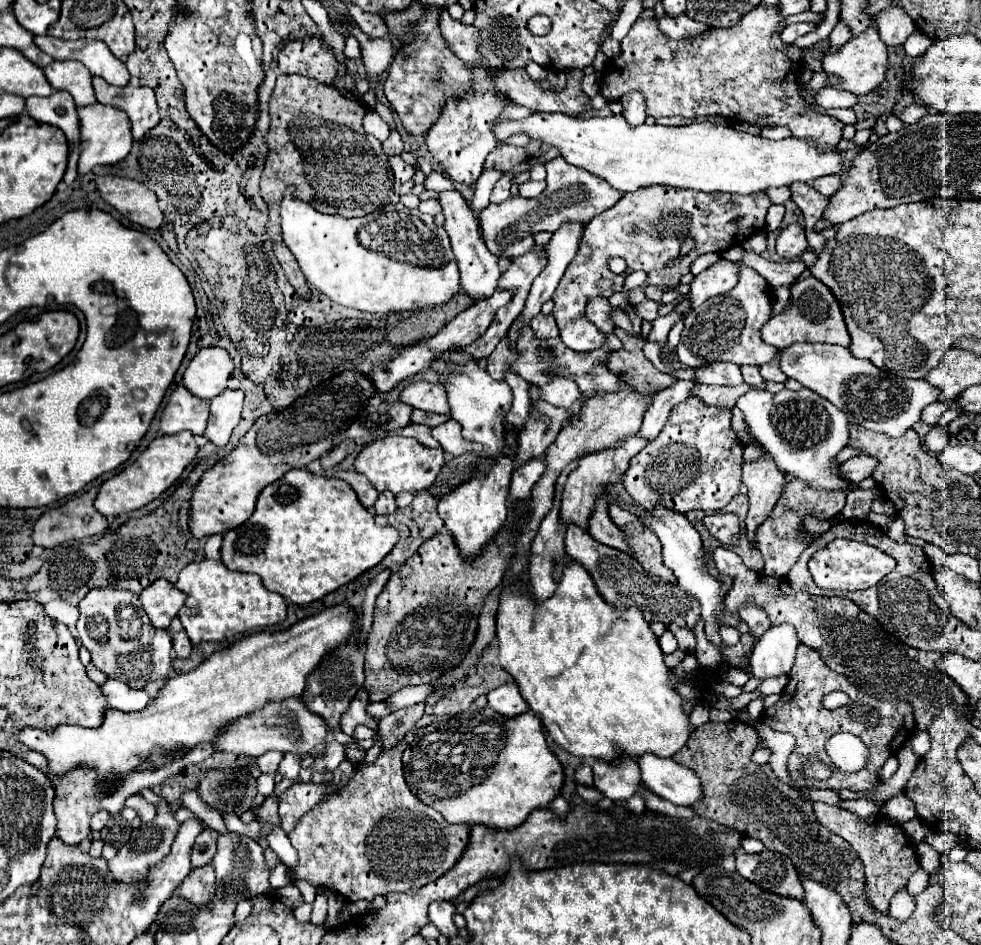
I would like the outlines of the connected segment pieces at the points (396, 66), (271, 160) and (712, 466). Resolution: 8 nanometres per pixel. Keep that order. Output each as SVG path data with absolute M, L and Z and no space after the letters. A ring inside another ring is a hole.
M412 2L410 8L406 8L404 12L382 12L382 18L394 36L408 30L418 34L416 42L396 51L384 80L384 96L388 98L392 108L398 112L402 126L412 136L422 136L440 118L440 112L446 100L472 94L474 90L472 70L448 48L448 42L444 40L438 26L440 8L434 6L434 8L422 10L416 2ZM406 56L418 56L418 62L417 57L406 58Z
M284 74L276 80L276 88L270 98L270 152L264 164L260 192L270 208L268 236L274 242L274 254L282 264L288 282L304 298L310 298L310 288L296 258L282 242L278 214L280 202L286 188L294 186L296 198L312 204L312 208L322 214L358 218L390 204L394 174L386 154L382 152L382 144L362 130L362 118L366 112L368 108L362 102L344 98L334 86L320 84L314 78Z
M688 398L674 406L660 436L630 460L622 482L632 500L644 510L664 506L680 514L690 510L722 510L738 494L744 462L744 448L730 428L730 418L730 410L706 406L700 398ZM670 448L672 462L668 462L670 456L664 456ZM652 468L654 476L648 474Z

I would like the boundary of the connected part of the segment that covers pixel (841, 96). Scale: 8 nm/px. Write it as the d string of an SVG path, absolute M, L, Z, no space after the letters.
M820 88L816 94L816 104L822 108L852 108L856 104L856 96L848 92L840 92L836 88Z

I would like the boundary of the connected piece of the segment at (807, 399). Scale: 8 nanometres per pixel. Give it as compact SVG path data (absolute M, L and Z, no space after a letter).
M802 388L800 392L782 390L778 394L750 390L736 406L744 412L744 422L748 424L754 442L772 456L776 468L784 474L792 474L810 488L824 492L838 492L852 486L836 462L838 452L848 446L848 418L828 400L808 388Z

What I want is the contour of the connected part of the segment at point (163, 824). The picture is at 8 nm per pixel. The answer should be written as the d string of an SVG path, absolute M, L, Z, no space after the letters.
M150 788L142 790L140 794L142 794L148 802L156 804L158 814L156 814L156 818L154 818L152 822L142 824L138 830L134 830L130 842L128 842L126 846L122 846L122 848L118 850L118 854L108 862L110 874L112 874L114 880L118 880L118 882L140 882L140 880L144 880L144 878L148 876L148 870L150 870L154 864L158 864L158 862L170 852L172 842L174 842L174 838L176 838L176 832L178 832L178 828L180 828L180 822L176 822L176 818L174 818L172 806L170 806L162 796L158 796L158 794L156 794L154 790L150 790Z

